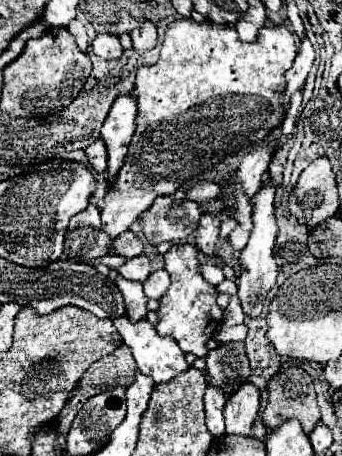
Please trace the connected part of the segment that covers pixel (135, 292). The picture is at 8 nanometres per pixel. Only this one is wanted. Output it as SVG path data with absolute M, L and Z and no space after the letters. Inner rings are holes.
M122 276L116 278L116 284L118 284L118 288L120 288L122 296L124 296L126 312L128 312L128 316L130 316L130 320L140 320L140 318L144 318L146 312L148 312L148 310L146 310L148 298L146 298L146 294L144 294L144 290L142 290L142 284L140 284L140 282L130 282L130 280L122 278Z

